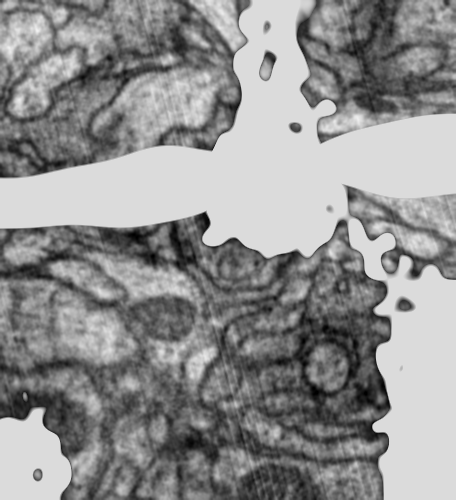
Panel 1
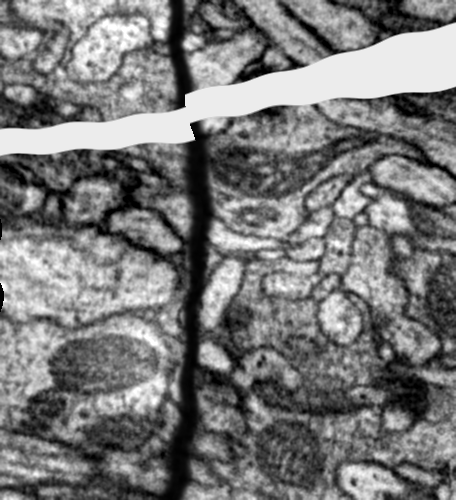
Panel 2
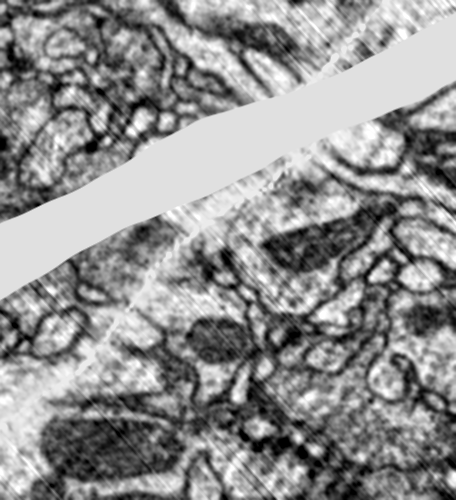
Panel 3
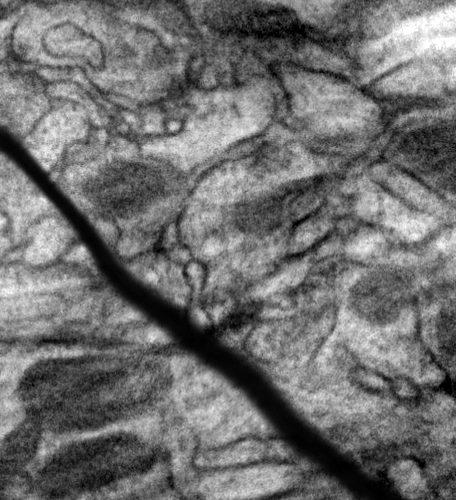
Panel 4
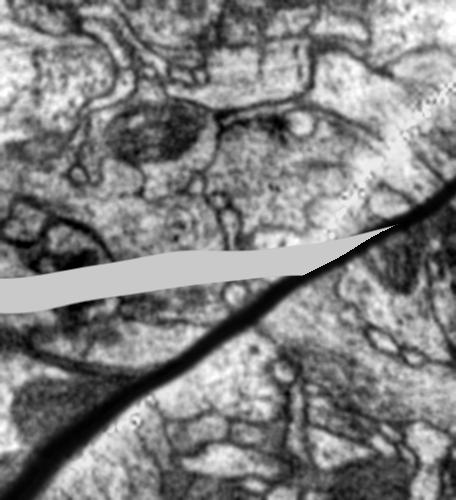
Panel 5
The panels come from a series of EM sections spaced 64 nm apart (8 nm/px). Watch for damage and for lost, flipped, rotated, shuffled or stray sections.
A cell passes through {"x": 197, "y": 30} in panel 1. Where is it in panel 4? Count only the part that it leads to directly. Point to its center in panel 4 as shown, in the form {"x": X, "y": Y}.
{"x": 224, "y": 117}

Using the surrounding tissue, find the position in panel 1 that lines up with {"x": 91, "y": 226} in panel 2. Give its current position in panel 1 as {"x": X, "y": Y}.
{"x": 23, "y": 271}

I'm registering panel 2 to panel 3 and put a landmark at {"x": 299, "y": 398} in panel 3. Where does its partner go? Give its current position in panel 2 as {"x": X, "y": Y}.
{"x": 255, "y": 322}

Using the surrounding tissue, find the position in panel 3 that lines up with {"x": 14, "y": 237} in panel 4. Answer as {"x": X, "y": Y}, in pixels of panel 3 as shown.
{"x": 18, "y": 334}

